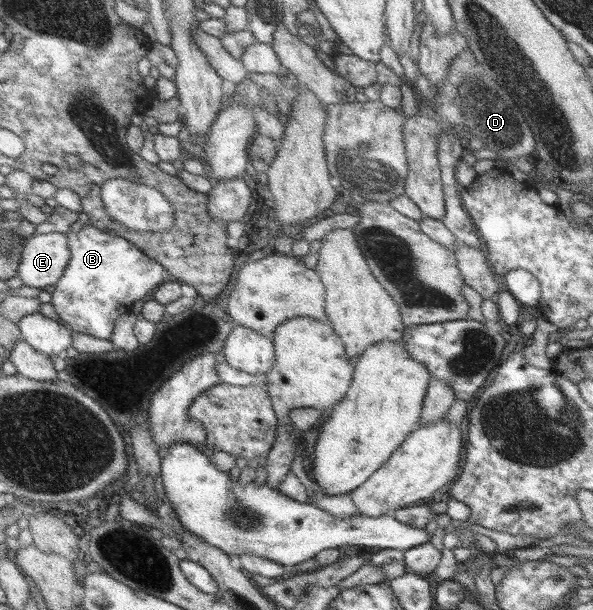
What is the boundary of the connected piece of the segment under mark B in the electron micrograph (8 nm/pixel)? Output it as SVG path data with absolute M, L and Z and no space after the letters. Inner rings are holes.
M85 225L79 232L66 232L71 256L61 278L51 293L51 304L59 322L72 332L99 339L111 337L115 319L132 312L137 300L163 284L168 272L140 248L121 235Z

